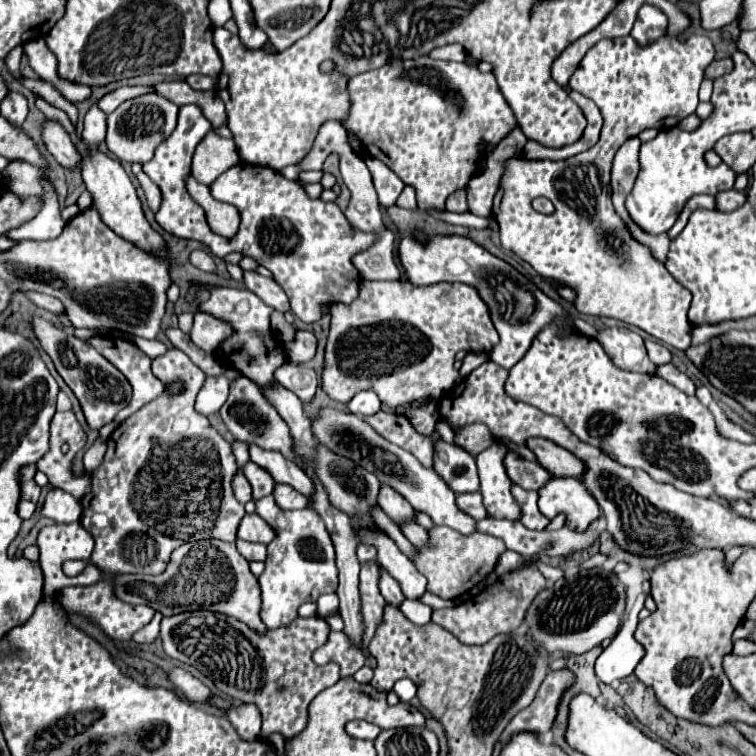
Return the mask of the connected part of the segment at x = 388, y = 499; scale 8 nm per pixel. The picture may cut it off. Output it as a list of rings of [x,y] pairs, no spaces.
[[[381,484],[377,504],[393,518],[395,524],[403,524],[405,520],[413,520],[413,512],[415,512],[413,506],[387,484]]]

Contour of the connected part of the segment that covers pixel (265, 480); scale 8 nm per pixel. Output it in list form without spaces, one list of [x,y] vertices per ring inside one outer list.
[[[249,462],[243,468],[243,474],[245,474],[245,478],[249,480],[249,484],[253,488],[253,500],[261,500],[261,498],[265,498],[265,496],[269,496],[273,492],[275,480],[269,476],[269,472],[259,468],[257,464]]]

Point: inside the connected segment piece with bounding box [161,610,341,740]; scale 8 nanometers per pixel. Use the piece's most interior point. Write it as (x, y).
(242, 663)

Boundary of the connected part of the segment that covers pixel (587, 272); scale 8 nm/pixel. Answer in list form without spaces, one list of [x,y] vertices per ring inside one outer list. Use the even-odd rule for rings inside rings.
[[[631,36],[609,38],[609,40],[597,42],[597,44],[583,56],[579,68],[577,68],[575,74],[571,76],[571,90],[577,90],[577,92],[587,96],[593,100],[600,109],[603,117],[603,126],[599,142],[597,142],[593,148],[589,148],[589,150],[585,150],[585,152],[581,152],[581,154],[577,154],[577,156],[573,156],[573,158],[561,160],[561,162],[527,160],[526,158],[523,158],[523,156],[511,158],[511,160],[507,162],[507,166],[505,166],[505,174],[501,176],[501,184],[499,184],[499,190],[497,190],[494,196],[492,205],[493,218],[499,222],[501,246],[503,246],[505,250],[513,250],[519,258],[523,258],[525,262],[529,262],[541,276],[547,276],[547,278],[551,278],[551,280],[555,280],[555,282],[561,282],[563,286],[573,288],[573,290],[575,290],[575,300],[573,300],[573,304],[575,304],[577,312],[581,312],[581,314],[591,314],[591,316],[617,318],[617,320],[621,320],[621,322],[627,322],[627,324],[631,324],[631,326],[637,326],[637,328],[645,330],[645,332],[651,334],[653,338],[657,338],[657,340],[661,340],[661,342],[665,342],[665,344],[669,344],[669,346],[673,346],[673,348],[677,348],[677,350],[685,350],[685,348],[691,346],[691,330],[693,330],[693,324],[691,324],[689,318],[687,318],[687,310],[689,310],[689,304],[691,304],[691,292],[685,290],[685,288],[667,272],[667,268],[665,268],[663,262],[655,260],[655,256],[651,254],[651,250],[649,250],[647,246],[643,246],[643,244],[639,244],[637,240],[631,238],[627,226],[625,226],[623,220],[617,216],[617,212],[615,212],[615,208],[613,208],[613,204],[611,204],[611,192],[609,192],[607,182],[610,182],[611,180],[613,156],[615,156],[615,152],[621,148],[621,144],[623,144],[625,140],[635,138],[635,136],[637,136],[639,132],[643,132],[645,128],[659,128],[659,130],[673,128],[673,126],[677,126],[685,116],[689,116],[689,114],[695,112],[695,108],[697,108],[697,104],[699,104],[699,100],[697,100],[699,84],[701,84],[701,80],[703,80],[705,68],[713,62],[713,56],[715,56],[715,48],[713,48],[713,42],[711,42],[707,36],[689,36],[687,40],[679,40],[679,38],[675,38],[675,36],[661,36],[659,40],[655,40],[655,42],[647,44],[647,46],[639,46]],[[539,196],[545,196],[545,198],[549,198],[549,200],[555,204],[555,214],[543,215],[533,210],[531,202],[533,202],[535,198],[539,198]],[[605,232],[613,232],[613,236],[617,236],[617,240],[623,240],[621,248],[625,248],[625,256],[613,256],[613,248],[609,248],[609,244],[605,244],[605,238],[603,238]]]

